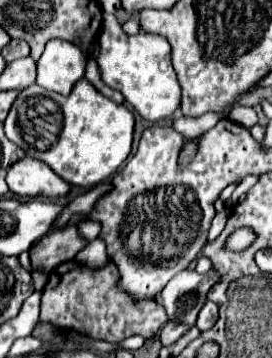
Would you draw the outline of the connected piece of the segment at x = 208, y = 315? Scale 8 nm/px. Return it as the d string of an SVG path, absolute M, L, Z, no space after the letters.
M207 301L207 303L203 305L203 309L199 311L199 317L197 317L195 327L197 327L199 331L207 331L207 329L211 329L211 327L217 323L217 317L219 317L217 305L215 305L213 301Z

